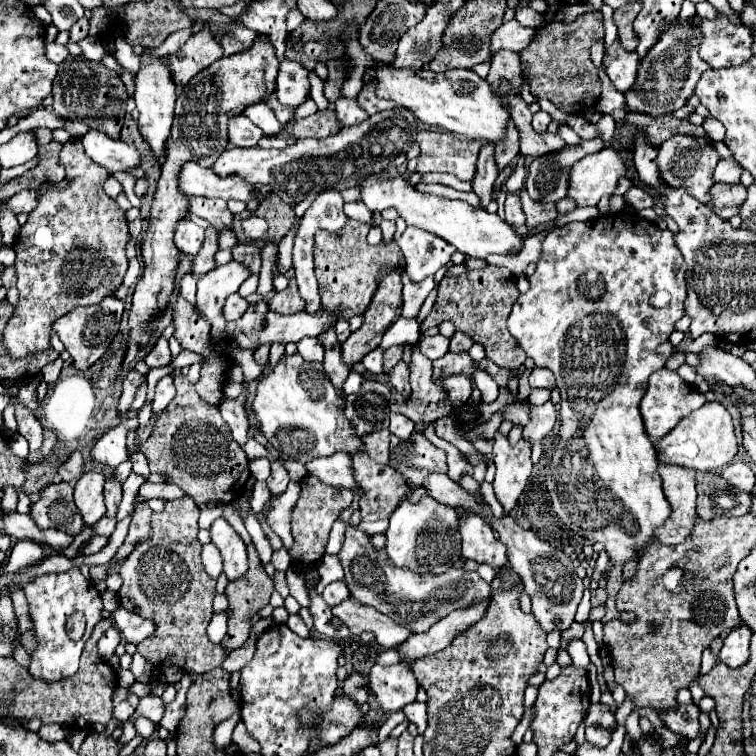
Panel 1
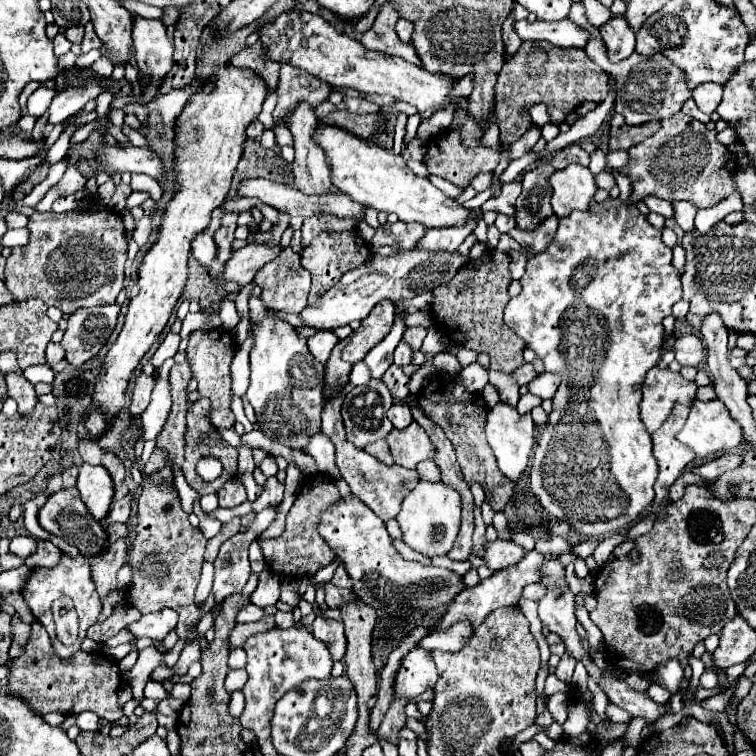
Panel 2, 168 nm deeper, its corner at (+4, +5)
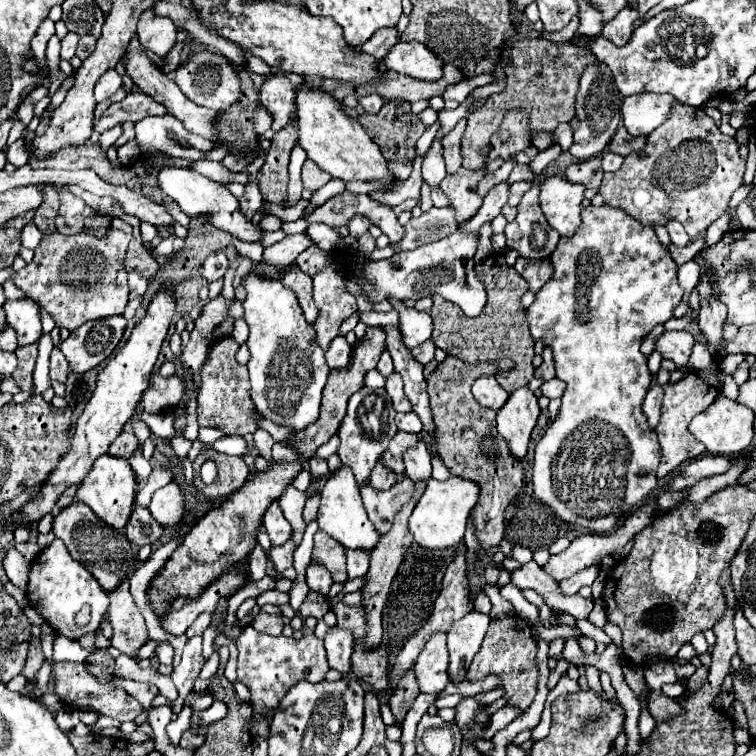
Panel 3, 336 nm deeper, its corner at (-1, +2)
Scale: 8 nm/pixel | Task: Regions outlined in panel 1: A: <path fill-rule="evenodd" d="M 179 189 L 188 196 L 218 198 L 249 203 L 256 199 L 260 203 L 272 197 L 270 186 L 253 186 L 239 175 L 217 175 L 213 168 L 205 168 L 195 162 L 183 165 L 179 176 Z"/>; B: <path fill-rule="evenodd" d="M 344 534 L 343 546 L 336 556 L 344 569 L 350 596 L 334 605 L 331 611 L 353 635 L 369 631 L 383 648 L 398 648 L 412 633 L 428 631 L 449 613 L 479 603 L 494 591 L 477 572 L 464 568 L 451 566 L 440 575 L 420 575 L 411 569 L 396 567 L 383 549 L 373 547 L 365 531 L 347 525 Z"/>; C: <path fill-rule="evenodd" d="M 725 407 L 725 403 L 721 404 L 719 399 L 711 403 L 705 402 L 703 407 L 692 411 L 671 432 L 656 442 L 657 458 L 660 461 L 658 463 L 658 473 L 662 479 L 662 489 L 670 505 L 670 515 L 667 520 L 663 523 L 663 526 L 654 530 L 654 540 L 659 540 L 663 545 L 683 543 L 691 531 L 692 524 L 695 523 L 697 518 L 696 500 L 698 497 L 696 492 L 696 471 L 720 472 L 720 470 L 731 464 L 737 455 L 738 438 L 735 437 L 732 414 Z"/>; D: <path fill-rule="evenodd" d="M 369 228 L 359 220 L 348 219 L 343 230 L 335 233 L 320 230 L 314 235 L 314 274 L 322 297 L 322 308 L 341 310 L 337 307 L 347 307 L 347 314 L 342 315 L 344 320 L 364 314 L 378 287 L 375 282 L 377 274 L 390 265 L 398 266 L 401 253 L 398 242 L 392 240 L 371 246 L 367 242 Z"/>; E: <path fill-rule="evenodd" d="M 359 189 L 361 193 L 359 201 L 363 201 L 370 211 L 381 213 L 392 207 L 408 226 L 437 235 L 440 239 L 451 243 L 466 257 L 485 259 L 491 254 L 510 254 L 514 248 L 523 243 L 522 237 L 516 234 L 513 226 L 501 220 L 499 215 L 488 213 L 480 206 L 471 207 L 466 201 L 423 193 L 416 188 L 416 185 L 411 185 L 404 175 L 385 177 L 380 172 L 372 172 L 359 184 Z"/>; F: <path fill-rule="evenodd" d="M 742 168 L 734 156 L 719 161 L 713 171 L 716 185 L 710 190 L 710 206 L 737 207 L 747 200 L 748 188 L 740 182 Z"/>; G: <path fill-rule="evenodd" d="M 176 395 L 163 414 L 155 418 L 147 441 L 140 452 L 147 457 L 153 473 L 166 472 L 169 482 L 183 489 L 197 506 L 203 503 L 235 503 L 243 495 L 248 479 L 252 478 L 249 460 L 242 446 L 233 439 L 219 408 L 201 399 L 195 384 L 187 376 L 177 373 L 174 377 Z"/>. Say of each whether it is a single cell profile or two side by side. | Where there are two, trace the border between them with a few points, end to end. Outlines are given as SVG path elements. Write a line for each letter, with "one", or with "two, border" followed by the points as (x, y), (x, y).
A: one
B: two, border (350, 596), (386, 614), (412, 632)
C: two, border (660, 462), (681, 464), (696, 470)
D: one
E: one
F: two, border (740, 183), (721, 181), (716, 184)
G: one

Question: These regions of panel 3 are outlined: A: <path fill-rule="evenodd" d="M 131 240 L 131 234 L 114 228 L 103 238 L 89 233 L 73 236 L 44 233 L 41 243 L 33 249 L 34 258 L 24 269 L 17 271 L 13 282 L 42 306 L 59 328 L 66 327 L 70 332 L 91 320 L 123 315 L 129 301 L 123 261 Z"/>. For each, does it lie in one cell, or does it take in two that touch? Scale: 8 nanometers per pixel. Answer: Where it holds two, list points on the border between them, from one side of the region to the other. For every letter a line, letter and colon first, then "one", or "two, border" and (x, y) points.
A: one

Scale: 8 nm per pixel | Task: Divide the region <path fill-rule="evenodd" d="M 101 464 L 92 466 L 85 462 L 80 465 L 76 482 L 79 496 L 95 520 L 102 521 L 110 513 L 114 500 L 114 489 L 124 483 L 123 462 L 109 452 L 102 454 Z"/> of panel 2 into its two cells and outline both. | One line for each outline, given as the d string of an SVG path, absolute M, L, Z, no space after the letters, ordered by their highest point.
M109 452L102 454L101 464L106 468L111 476L112 482L114 482L114 489L119 488L121 484L124 483L125 469L123 467L123 462Z
M85 462L80 465L76 488L82 502L95 520L101 522L108 516L114 500L114 482L102 464L92 466Z

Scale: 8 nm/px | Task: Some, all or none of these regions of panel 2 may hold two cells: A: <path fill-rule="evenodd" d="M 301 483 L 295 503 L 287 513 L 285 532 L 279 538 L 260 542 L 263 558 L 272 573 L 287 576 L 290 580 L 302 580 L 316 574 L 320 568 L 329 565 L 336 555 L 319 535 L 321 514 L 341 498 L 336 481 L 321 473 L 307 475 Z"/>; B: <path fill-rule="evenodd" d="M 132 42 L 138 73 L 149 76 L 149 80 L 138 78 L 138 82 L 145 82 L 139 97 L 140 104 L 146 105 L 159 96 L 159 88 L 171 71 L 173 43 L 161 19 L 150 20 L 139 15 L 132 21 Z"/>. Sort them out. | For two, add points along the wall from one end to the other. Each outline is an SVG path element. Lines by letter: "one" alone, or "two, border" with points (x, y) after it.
A: one
B: one

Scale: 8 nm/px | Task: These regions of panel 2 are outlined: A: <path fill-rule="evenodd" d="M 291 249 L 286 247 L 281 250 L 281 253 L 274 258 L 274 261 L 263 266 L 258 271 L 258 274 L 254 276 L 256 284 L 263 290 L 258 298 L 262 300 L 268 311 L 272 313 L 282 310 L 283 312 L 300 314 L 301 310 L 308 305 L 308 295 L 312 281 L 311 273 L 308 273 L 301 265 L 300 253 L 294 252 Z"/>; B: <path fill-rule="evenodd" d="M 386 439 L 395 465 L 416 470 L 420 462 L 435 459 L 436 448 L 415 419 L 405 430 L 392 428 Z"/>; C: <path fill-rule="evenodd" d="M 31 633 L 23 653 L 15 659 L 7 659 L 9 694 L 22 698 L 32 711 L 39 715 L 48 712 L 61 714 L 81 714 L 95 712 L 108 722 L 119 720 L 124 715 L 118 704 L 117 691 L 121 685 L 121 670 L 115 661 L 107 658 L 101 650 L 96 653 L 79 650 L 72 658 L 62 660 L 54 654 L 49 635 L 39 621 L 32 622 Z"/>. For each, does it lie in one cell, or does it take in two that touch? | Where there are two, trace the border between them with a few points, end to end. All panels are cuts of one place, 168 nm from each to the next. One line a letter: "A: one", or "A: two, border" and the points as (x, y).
A: one
B: one
C: one

